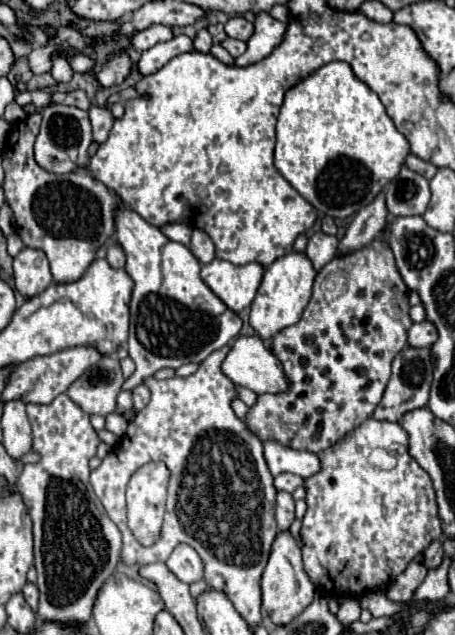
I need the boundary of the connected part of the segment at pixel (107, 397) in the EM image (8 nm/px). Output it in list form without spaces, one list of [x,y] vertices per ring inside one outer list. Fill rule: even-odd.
[[[114,355],[90,367],[66,391],[66,395],[88,415],[108,415],[116,407],[116,395],[124,383],[120,361]]]

